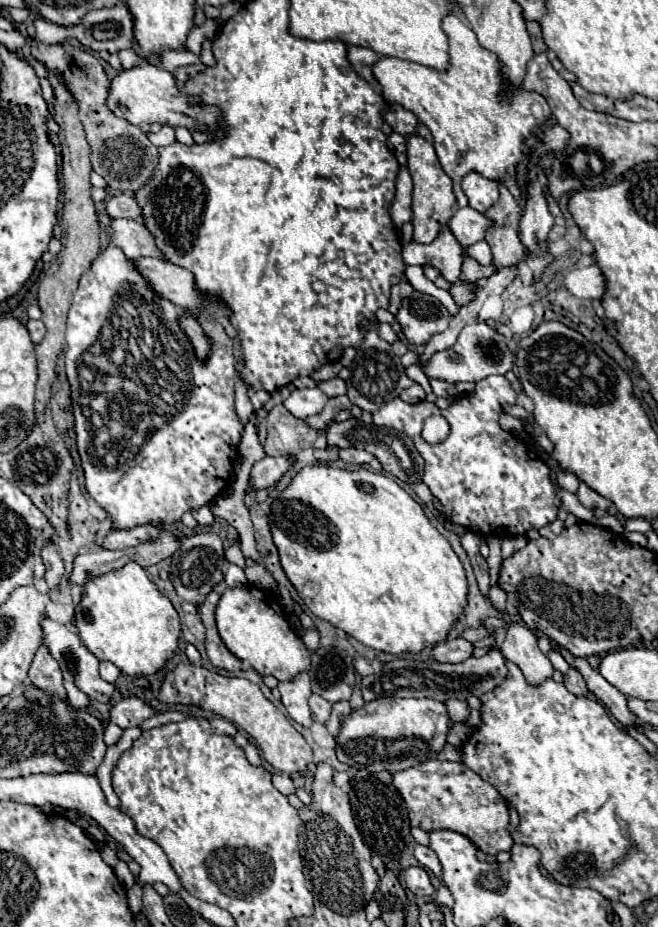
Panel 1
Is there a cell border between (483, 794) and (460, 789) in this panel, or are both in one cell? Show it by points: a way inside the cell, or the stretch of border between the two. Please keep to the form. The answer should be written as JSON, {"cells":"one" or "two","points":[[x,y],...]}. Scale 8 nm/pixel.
{"cells":"one","points":[[463,800]]}

